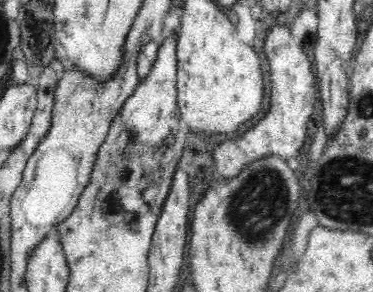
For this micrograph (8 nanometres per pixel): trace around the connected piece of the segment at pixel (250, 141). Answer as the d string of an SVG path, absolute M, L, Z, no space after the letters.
M274 26L266 34L264 42L266 60L270 66L272 76L272 94L270 94L270 112L258 120L246 134L224 140L222 146L214 150L215 169L213 175L216 179L227 179L229 176L239 175L239 172L246 168L252 161L263 159L268 156L280 157L286 163L290 158L299 156L306 140L306 130L310 116L314 112L314 102L319 100L319 88L316 86L316 77L312 72L312 62L304 53L304 50L296 44L294 36L286 26Z

